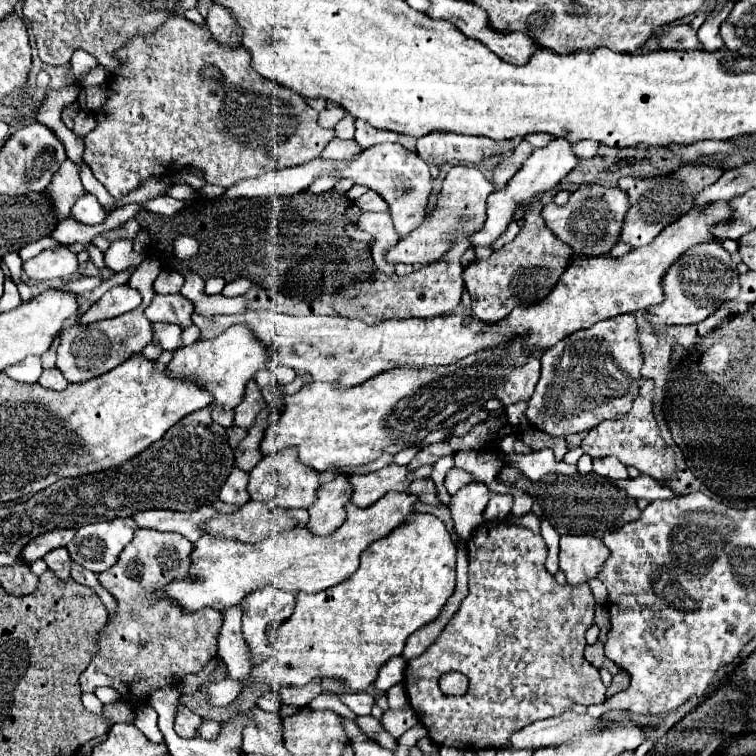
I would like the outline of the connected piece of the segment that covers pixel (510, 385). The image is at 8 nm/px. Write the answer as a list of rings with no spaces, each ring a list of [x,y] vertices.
[[[529,356],[525,364],[513,368],[513,372],[501,384],[501,388],[495,391],[494,397],[505,407],[519,400],[529,400],[539,382],[539,370],[541,370],[539,358]]]

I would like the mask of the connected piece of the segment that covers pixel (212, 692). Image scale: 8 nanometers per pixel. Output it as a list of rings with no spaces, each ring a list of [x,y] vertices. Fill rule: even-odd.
[[[227,678],[221,682],[213,682],[209,686],[209,704],[213,706],[227,706],[231,700],[237,698],[237,694],[241,692],[241,684]]]

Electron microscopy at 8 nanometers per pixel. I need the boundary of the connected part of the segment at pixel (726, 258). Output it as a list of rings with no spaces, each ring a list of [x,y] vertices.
[[[705,242],[699,246],[691,246],[687,252],[683,252],[665,272],[661,286],[665,300],[657,306],[647,308],[647,320],[657,326],[697,324],[711,316],[723,302],[737,298],[737,266],[719,242]]]

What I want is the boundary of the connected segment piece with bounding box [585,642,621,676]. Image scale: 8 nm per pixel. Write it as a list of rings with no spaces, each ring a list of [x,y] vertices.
[[[597,642],[597,644],[593,644],[593,646],[587,646],[587,648],[585,648],[585,658],[587,658],[587,662],[591,662],[595,668],[607,668],[613,676],[621,670],[615,662],[611,662],[611,660],[605,656],[605,652],[603,652],[603,642]]]

